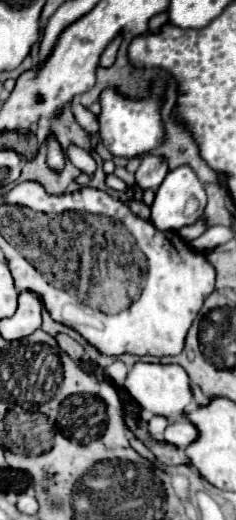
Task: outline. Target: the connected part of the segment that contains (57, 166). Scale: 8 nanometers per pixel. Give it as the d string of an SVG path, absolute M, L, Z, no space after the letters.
M49 134L47 140L47 166L53 172L61 172L65 168L65 152L53 134Z

